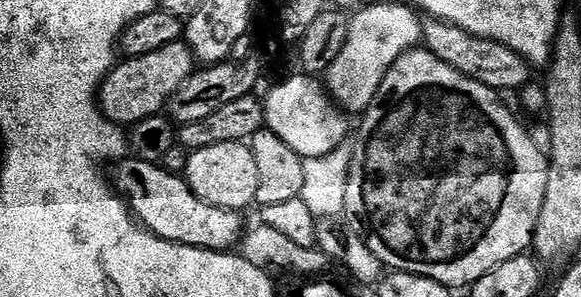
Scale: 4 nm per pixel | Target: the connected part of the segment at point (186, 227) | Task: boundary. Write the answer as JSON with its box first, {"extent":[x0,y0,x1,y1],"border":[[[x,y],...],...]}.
{"extent":[113,160,245,251],"border":[[[123,160],[114,167],[115,178],[113,177],[113,189],[120,198],[127,204],[136,222],[146,228],[151,234],[155,234],[161,240],[181,244],[182,246],[192,246],[202,250],[222,250],[230,251],[232,248],[240,245],[241,239],[245,233],[243,226],[244,215],[238,210],[226,210],[217,208],[213,204],[205,204],[189,188],[186,177],[171,174],[165,171],[156,163],[147,163],[138,160]]]}

